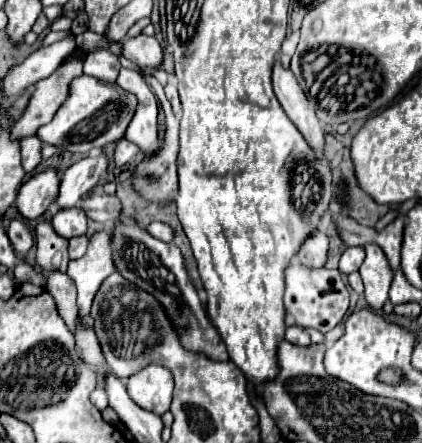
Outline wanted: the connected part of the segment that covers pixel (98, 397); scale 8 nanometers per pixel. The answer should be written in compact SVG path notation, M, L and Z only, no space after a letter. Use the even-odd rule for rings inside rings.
M98 387L90 395L90 400L100 411L104 410L108 406L108 398L106 391L103 387Z

